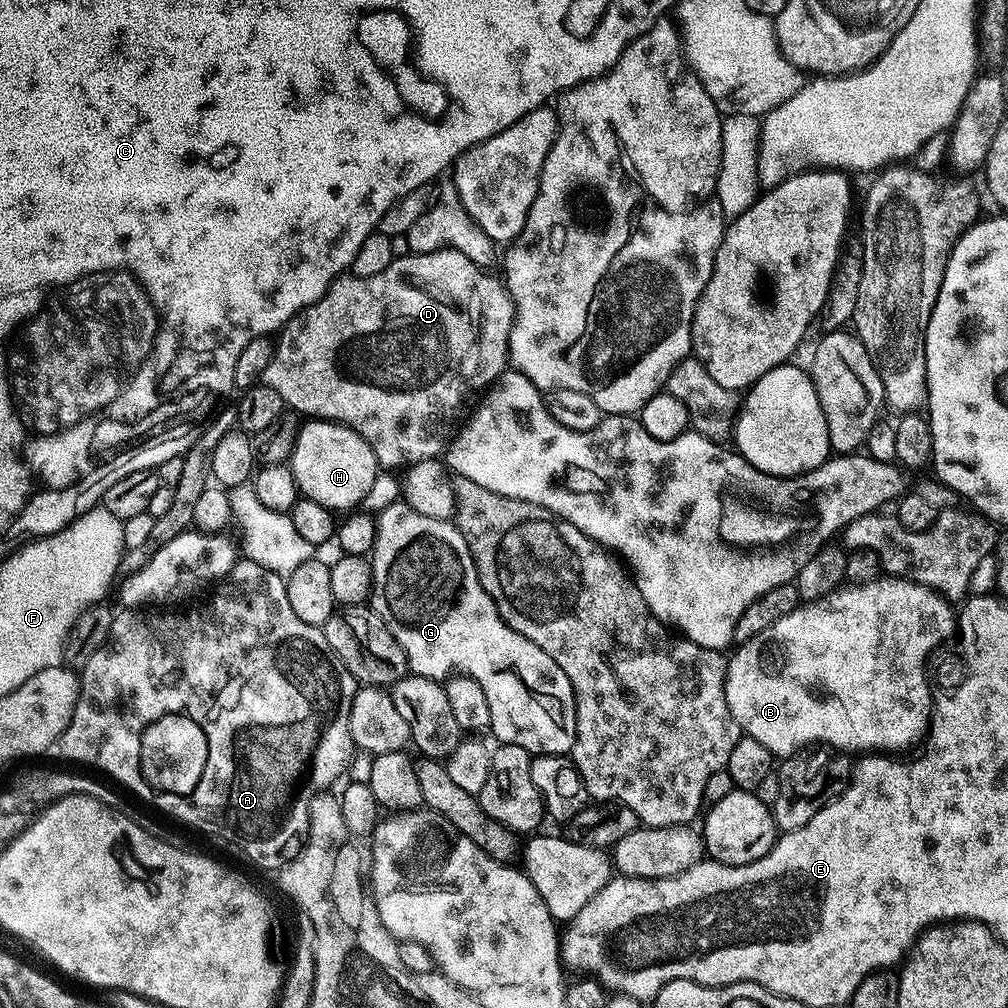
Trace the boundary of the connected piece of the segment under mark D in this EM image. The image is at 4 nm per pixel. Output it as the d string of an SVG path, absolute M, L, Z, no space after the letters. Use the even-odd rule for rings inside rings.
M443 248L437 252L418 252L415 254L409 254L404 257L393 258L390 262L390 266L386 266L386 270L382 270L382 274L370 274L370 278L362 278L361 276L353 276L351 274L345 274L343 276L337 276L336 281L324 291L322 298L318 298L314 301L309 308L304 308L302 311L297 312L278 333L278 339L275 341L276 349L272 355L272 367L270 369L270 383L274 390L278 390L278 395L282 397L282 402L289 409L292 408L296 412L301 412L304 418L315 418L318 420L334 420L337 424L344 424L348 428L353 428L357 434L370 446L370 450L374 450L376 455L376 463L381 469L384 470L397 470L396 468L403 469L410 464L417 464L423 460L437 459L445 451L446 445L449 443L450 437L453 435L454 427L452 428L452 419L456 416L456 411L460 408L460 403L467 398L471 392L479 393L481 390L487 389L490 385L497 380L497 378L505 372L509 367L510 361L508 358L508 338L510 336L510 326L512 325L512 300L508 297L507 287L499 279L496 279L488 273L481 265L475 264L470 258L466 258L466 254L462 254L458 250L453 248ZM478 290L492 290L490 298L484 298L484 302L480 300L480 294Z

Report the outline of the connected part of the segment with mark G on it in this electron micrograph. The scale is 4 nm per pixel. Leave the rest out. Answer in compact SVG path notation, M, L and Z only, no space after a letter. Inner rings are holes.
M403 502L386 506L377 517L376 541L370 553L370 563L372 566L370 606L380 615L382 622L386 622L390 634L394 634L394 638L402 646L406 668L411 675L443 681L445 677L458 669L470 678L474 678L478 682L478 686L482 686L482 694L486 694L486 706L490 706L490 732L497 736L497 741L500 744L522 746L522 750L526 750L531 757L566 756L571 753L576 737L576 695L570 686L570 678L566 678L566 674L562 674L562 666L558 666L558 662L554 662L554 658L550 658L550 654L546 654L546 650L542 650L542 646L534 646L534 642L530 642L530 638L518 634L518 630L511 628L501 618L495 602L490 598L490 594L486 594L486 590L478 578L478 570L474 558L470 554L470 546L466 546L466 538L462 538L462 534L452 520L426 518L426 514L413 512L412 507Z

